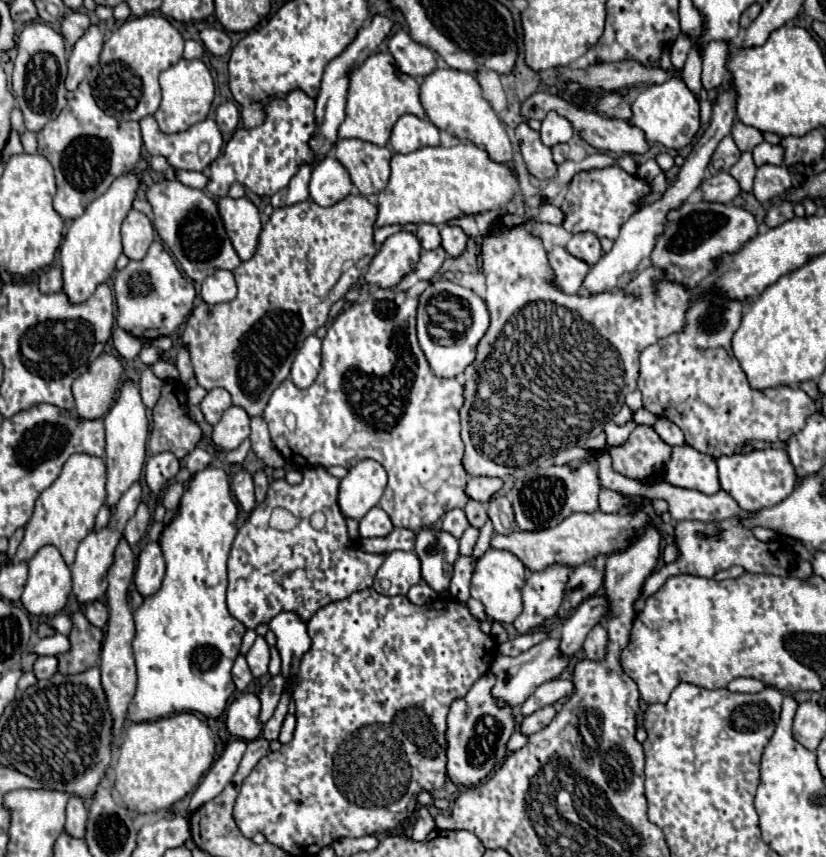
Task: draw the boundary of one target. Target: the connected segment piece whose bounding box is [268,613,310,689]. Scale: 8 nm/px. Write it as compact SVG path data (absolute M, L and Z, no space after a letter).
M278 613L270 623L270 631L278 639L278 651L282 657L282 675L288 679L288 687L294 689L294 679L302 655L310 649L310 637L306 633L306 623L294 613Z

